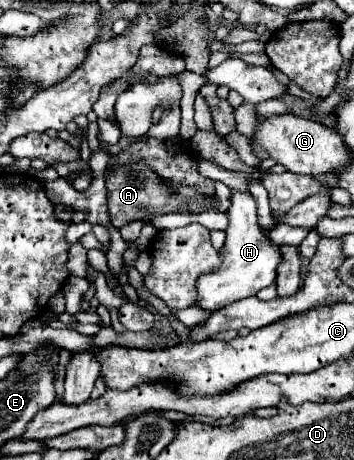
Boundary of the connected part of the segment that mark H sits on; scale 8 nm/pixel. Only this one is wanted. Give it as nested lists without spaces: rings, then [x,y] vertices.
[[[232,189],[230,207],[228,207],[230,225],[226,229],[226,245],[222,247],[224,261],[214,273],[206,273],[198,277],[198,301],[196,305],[202,309],[220,309],[234,301],[256,295],[260,289],[272,285],[276,281],[278,265],[282,263],[280,247],[274,245],[266,235],[262,235],[256,221],[256,201],[248,191]]]

